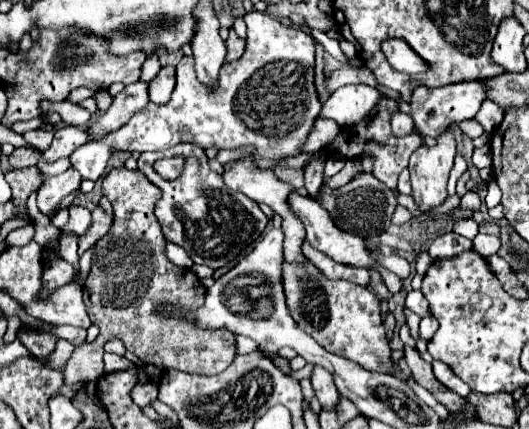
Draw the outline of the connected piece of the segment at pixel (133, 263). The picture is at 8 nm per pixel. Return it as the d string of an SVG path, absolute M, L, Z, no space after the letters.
M122 166L122 168L114 168L110 174L102 178L102 194L112 202L114 226L110 234L98 240L98 246L92 258L92 270L84 282L84 304L92 324L100 328L100 336L92 344L74 348L64 366L64 384L94 382L104 375L104 344L110 338L120 338L132 354L136 354L142 362L154 364L158 370L176 368L192 374L204 374L204 376L224 372L236 356L234 336L228 330L210 330L210 332L198 330L194 324L186 322L186 318L174 318L172 314L158 314L158 306L162 304L170 304L176 310L186 312L186 310L198 310L198 306L202 306L202 302L206 300L206 288L194 276L194 272L174 266L164 256L164 234L154 216L154 206L160 198L160 190L152 182L148 182L148 178L140 170L128 170Z

